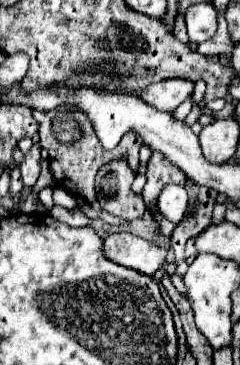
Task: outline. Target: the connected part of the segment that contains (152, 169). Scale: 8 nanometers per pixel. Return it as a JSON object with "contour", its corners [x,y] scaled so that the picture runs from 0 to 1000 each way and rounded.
{"contour":[[[633,414],[625,425],[625,441],[617,441],[617,468],[608,468],[608,485],[617,485],[617,501],[592,523],[600,534],[600,551],[625,562],[650,551],[667,518],[683,518],[683,507],[775,507],[783,485],[767,479],[758,463],[725,458],[667,414]]]}

